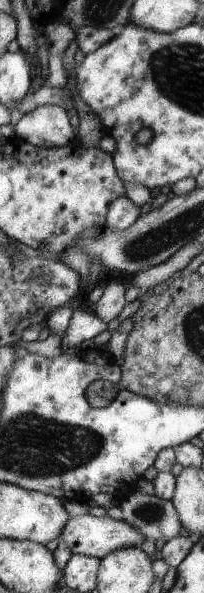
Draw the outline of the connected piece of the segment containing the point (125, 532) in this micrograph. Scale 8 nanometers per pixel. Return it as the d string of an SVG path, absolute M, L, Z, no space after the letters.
M86 515L73 516L72 520L68 520L68 523L64 524L64 528L60 530L57 541L58 543L62 542L71 555L80 554L99 560L108 552L118 550L122 546L138 546L144 539L144 536L136 528L132 528L130 524L126 524L122 520L111 520L107 515L100 518Z

